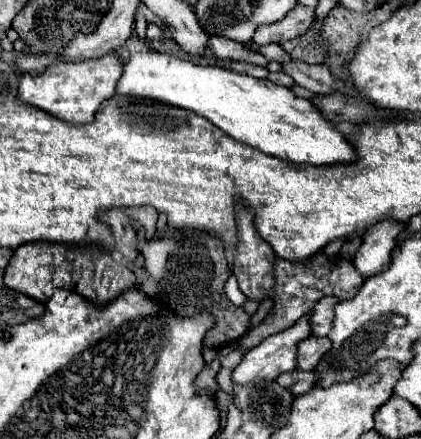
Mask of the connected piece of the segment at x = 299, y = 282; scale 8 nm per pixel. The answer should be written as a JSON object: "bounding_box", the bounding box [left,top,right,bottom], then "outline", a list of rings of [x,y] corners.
{"bounding_box":[237,253,365,353],"outline":[[[317,253],[317,255],[309,257],[307,261],[297,261],[297,263],[277,259],[275,261],[275,287],[271,289],[273,299],[275,299],[275,307],[257,327],[253,327],[239,341],[237,349],[245,353],[245,351],[253,349],[255,345],[259,345],[265,337],[285,331],[287,327],[297,323],[303,315],[307,315],[313,309],[313,305],[325,295],[335,295],[339,301],[353,299],[353,295],[361,289],[363,281],[365,279],[355,271],[355,267],[341,257],[325,257],[323,253]]]}

